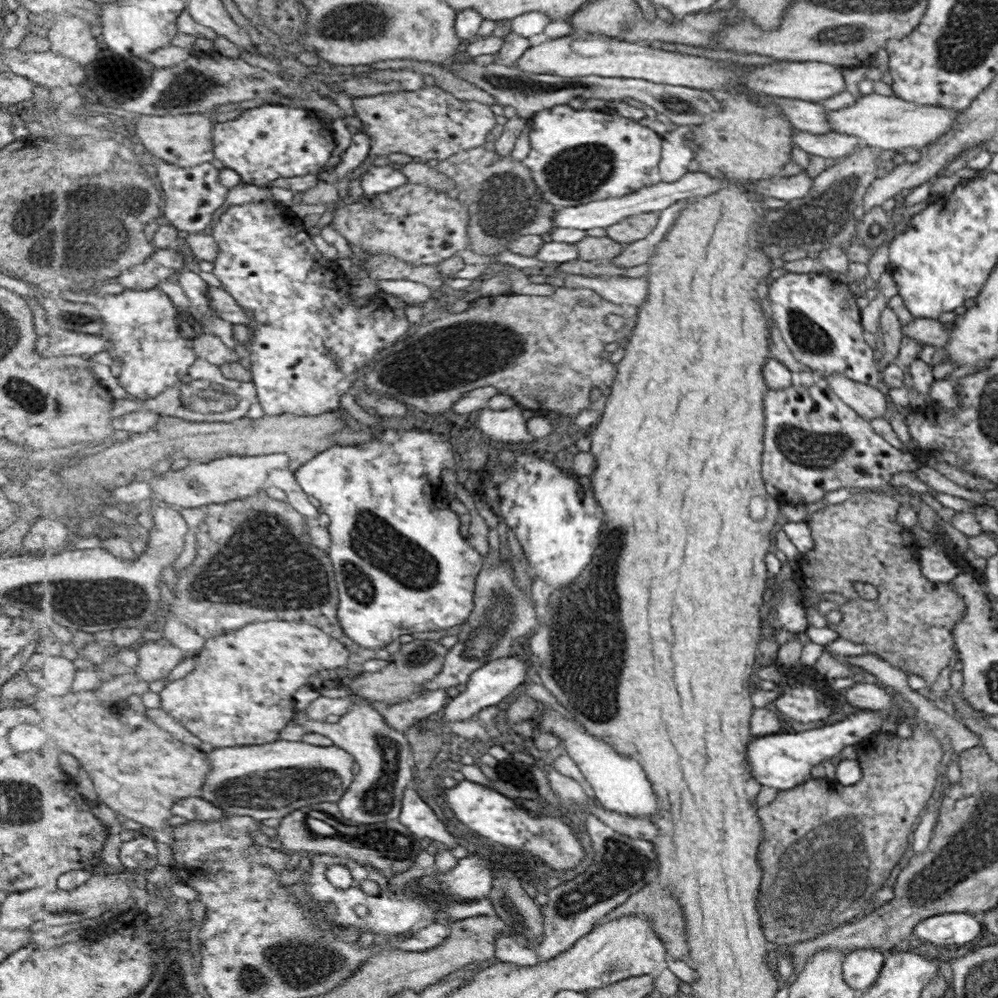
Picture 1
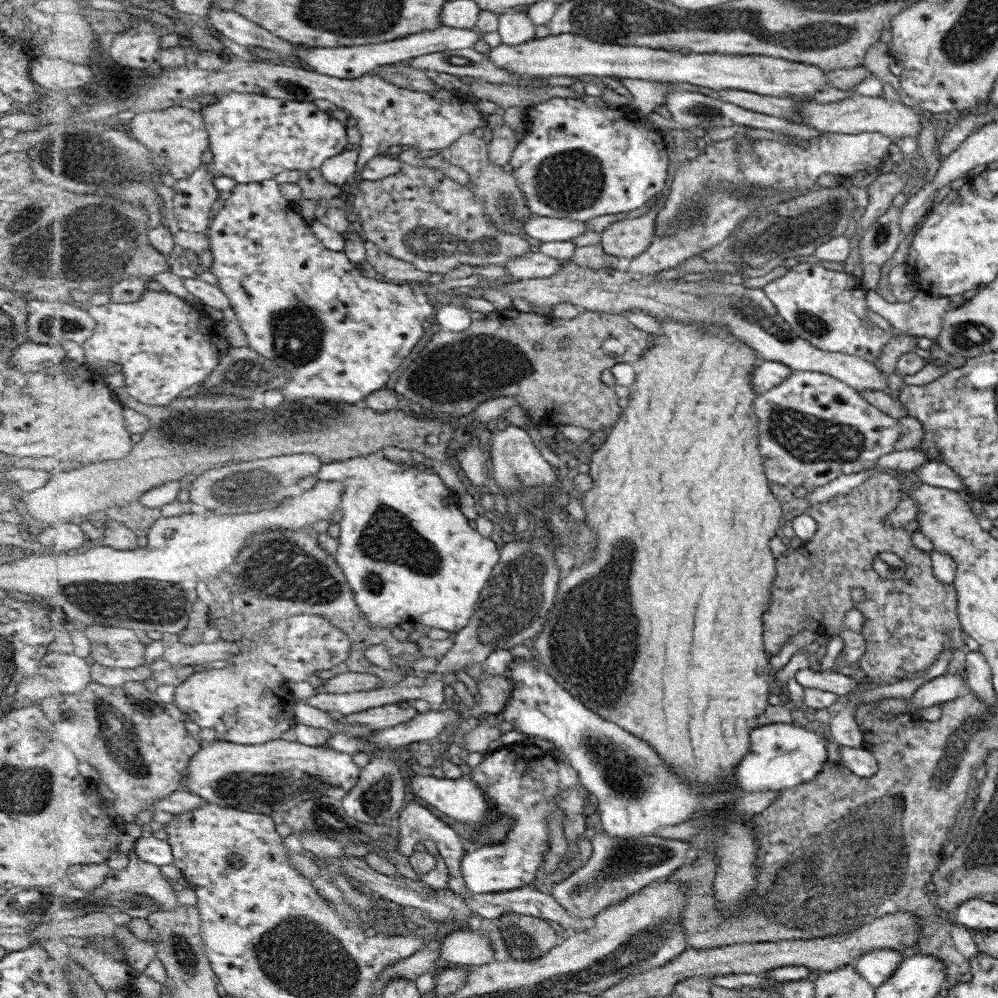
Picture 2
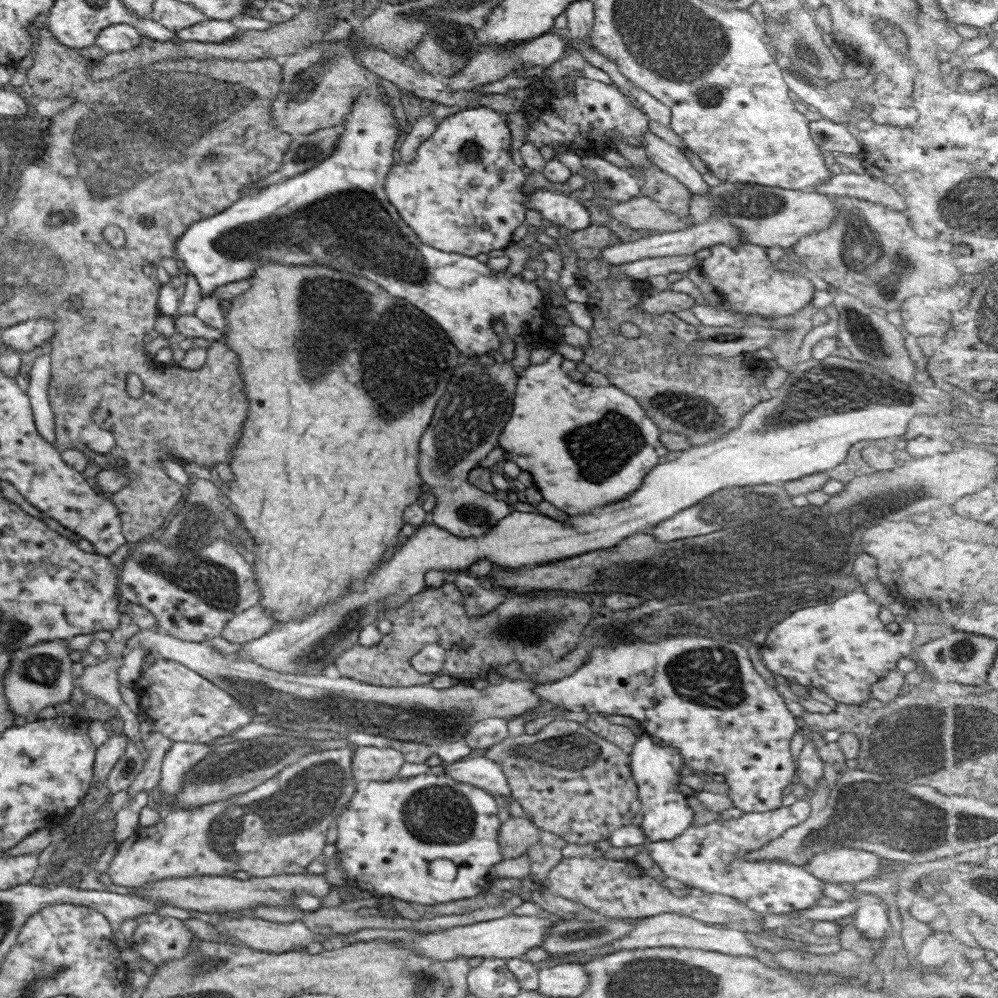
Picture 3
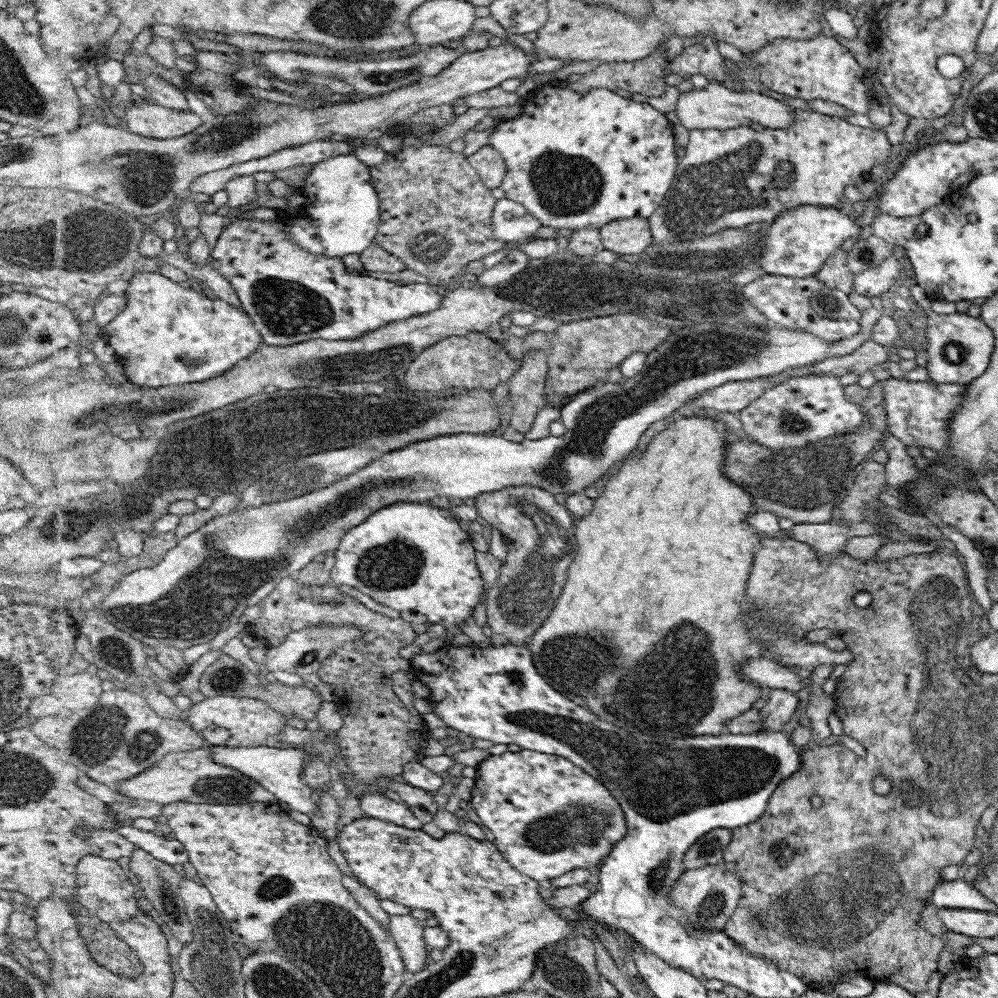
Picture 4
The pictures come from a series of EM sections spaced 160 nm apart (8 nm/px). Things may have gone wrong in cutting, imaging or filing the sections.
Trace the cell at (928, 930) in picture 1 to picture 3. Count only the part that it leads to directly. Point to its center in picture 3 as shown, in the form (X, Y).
(3, 102)

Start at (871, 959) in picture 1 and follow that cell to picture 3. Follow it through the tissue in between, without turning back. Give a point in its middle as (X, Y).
(118, 37)

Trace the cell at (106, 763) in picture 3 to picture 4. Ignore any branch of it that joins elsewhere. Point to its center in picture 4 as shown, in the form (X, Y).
(878, 281)

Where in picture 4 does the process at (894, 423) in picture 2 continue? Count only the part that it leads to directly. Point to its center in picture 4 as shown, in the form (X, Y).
(803, 410)

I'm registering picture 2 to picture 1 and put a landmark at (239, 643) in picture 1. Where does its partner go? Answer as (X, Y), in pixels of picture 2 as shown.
(245, 639)

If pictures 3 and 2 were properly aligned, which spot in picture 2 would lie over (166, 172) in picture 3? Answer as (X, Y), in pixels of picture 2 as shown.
(822, 836)

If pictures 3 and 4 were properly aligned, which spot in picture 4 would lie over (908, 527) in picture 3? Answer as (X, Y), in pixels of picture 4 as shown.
(91, 471)

